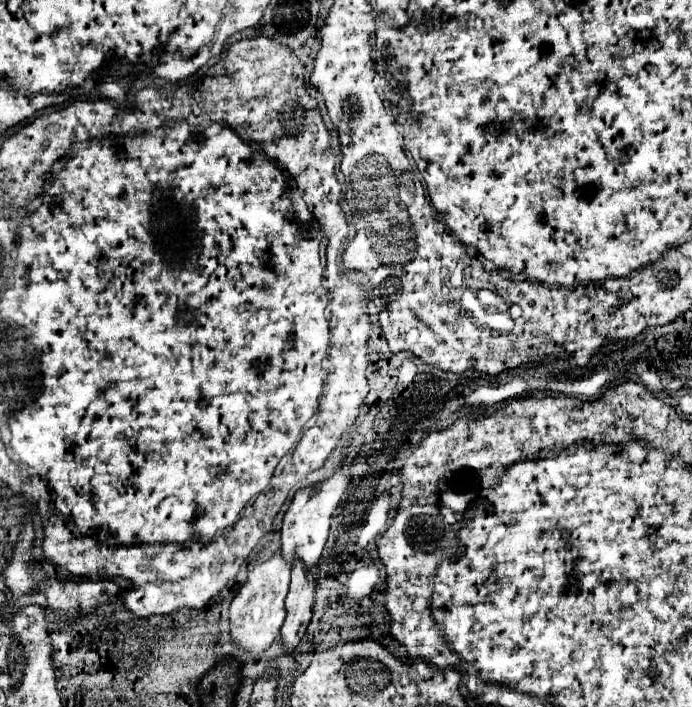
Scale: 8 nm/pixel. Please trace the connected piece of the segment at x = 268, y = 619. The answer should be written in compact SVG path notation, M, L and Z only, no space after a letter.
M277 552L267 562L255 566L249 572L247 584L239 590L239 594L231 602L231 640L247 650L255 660L261 658L261 654L273 644L277 638L277 632L285 620L285 596L289 590L289 564L283 562L281 552Z

